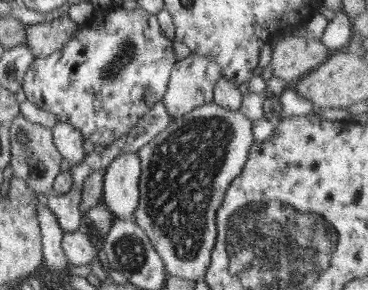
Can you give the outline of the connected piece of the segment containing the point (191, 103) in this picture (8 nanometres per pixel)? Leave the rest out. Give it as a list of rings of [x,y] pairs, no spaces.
[[[190,53],[176,61],[162,103],[172,119],[213,102],[214,85],[223,78],[222,66],[214,58]]]

